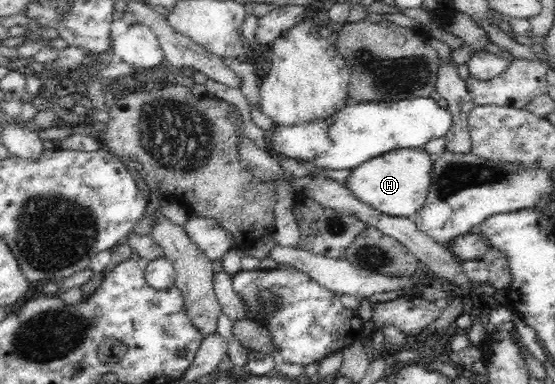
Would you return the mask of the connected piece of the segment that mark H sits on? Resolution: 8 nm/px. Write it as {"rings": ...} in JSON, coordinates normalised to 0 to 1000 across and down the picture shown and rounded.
{"rings":[[[764,380],[748,388],[708,388],[683,409],[658,419],[647,435],[634,438],[622,479],[647,523],[665,531],[665,539],[708,565],[742,568],[766,529],[778,469],[780,409],[764,391]]]}

